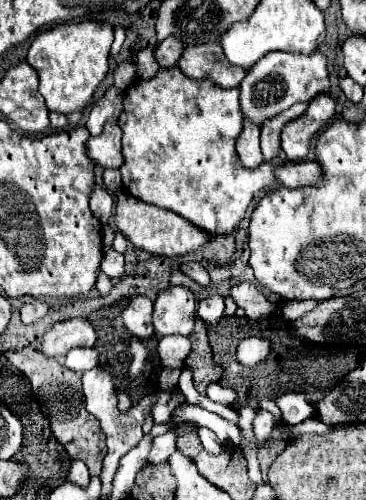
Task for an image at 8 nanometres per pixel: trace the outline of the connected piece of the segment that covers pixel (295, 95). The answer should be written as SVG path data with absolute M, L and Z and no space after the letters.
M320 51L308 57L292 57L292 53L268 53L268 57L262 57L256 65L252 65L252 69L246 71L244 81L240 83L240 111L246 121L262 127L268 119L290 109L292 105L300 101L308 103L328 91L330 81L326 57Z

